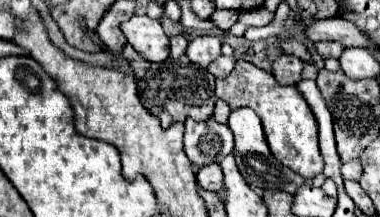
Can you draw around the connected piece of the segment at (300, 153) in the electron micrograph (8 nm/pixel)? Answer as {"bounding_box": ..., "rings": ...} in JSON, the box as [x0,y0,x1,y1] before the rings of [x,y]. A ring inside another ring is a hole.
{"bounding_box":[215,60,323,180],"rings":[[[237,60],[233,72],[227,78],[217,80],[215,94],[223,98],[231,110],[237,106],[247,106],[257,112],[257,116],[263,122],[267,144],[273,156],[283,166],[301,174],[305,180],[311,180],[313,176],[323,172],[323,158],[317,142],[315,116],[311,114],[307,102],[303,100],[303,96],[297,92],[295,86],[281,86],[275,82],[271,72],[265,72],[247,60]]]}

